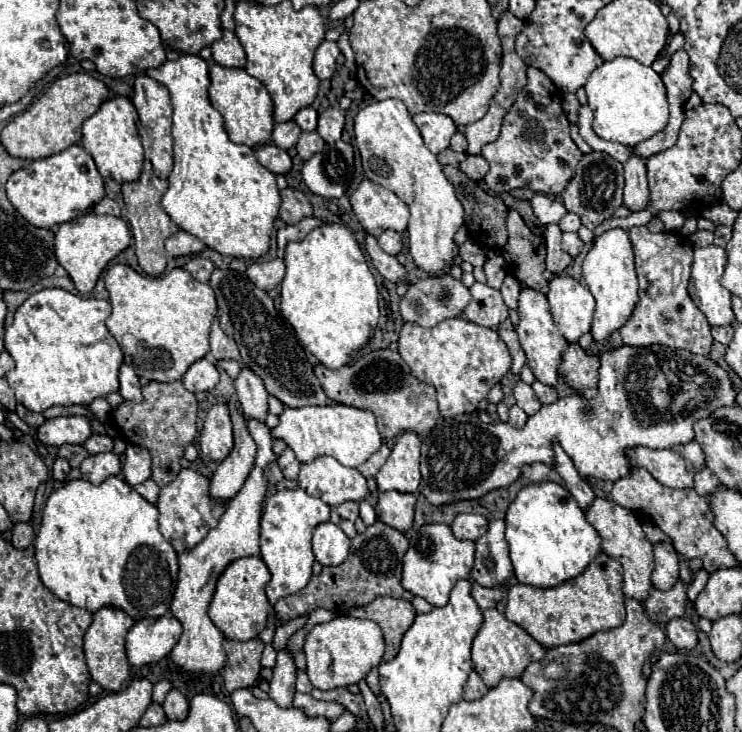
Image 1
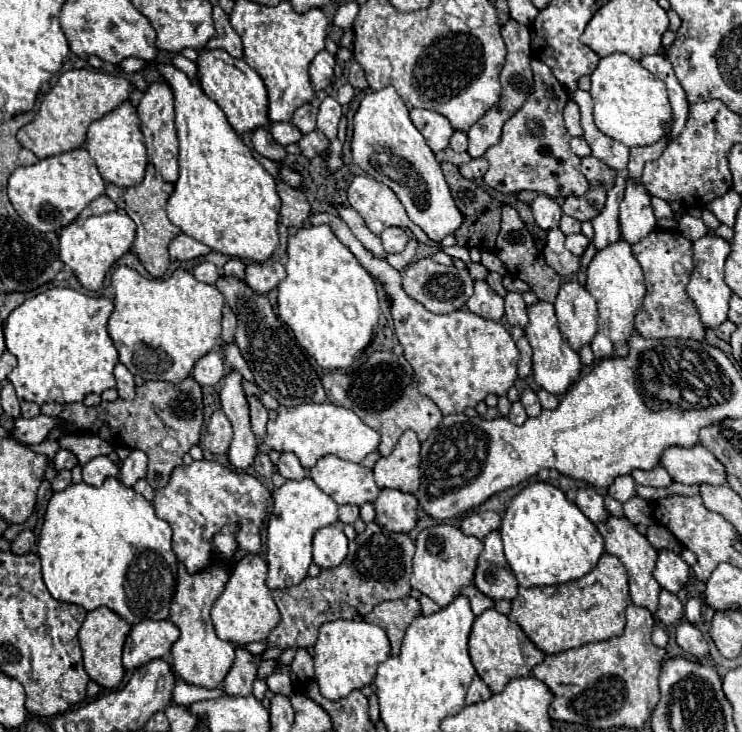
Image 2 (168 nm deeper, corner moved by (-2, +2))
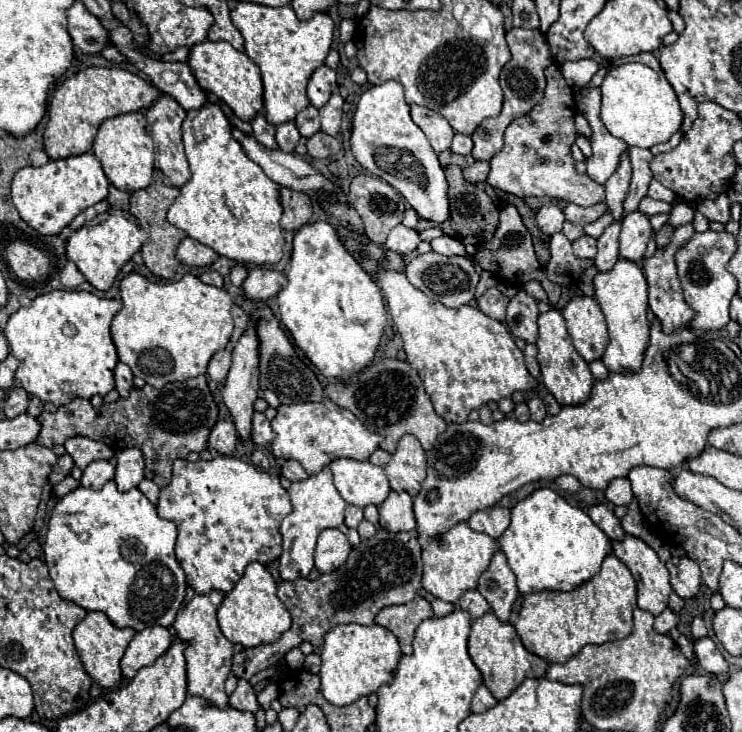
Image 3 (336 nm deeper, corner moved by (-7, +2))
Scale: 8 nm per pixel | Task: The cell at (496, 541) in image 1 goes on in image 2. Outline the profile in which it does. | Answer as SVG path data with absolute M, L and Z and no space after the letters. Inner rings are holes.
M491 532L485 540L483 540L485 548L479 556L479 562L477 562L477 570L475 570L475 578L473 578L473 584L489 598L493 600L513 600L517 596L517 580L515 580L515 574L511 572L505 556L503 556L503 542L501 542L501 536L497 532Z

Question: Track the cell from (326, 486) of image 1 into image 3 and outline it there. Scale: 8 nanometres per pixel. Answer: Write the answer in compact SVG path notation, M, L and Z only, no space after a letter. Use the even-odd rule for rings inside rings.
M336 458L328 468L332 470L336 490L348 504L362 508L368 504L380 506L390 492L384 468L370 462Z

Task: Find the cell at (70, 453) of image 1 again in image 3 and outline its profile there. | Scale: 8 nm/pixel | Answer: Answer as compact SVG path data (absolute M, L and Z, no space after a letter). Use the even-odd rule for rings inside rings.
M70 454L60 456L60 458L58 458L56 468L54 468L54 470L52 470L52 474L50 474L50 482L52 482L52 484L60 482L66 474L70 474L70 470L72 470L72 468L74 468L74 460L72 460L72 456L70 456Z

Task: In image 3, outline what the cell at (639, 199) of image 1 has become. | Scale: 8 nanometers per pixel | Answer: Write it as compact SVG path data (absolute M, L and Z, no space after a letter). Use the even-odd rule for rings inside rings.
M634 210L624 216L620 232L620 256L640 262L646 252L646 244L652 236L652 224L646 214Z

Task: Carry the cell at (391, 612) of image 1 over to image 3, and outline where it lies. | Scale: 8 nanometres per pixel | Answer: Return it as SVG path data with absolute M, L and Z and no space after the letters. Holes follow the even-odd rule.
M416 596L412 602L400 606L386 606L376 614L376 624L388 628L400 642L402 654L412 652L412 638L418 624L426 618L432 618L430 602L422 596Z

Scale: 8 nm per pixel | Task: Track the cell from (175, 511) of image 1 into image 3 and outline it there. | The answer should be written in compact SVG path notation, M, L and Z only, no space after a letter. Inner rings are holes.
M218 456L208 462L188 462L184 458L178 458L174 462L174 474L170 484L160 490L160 500L156 508L162 518L168 518L178 526L176 558L186 572L188 584L198 594L208 594L212 590L230 592L234 584L242 578L244 568L250 562L260 562L266 566L268 562L276 560L282 552L282 538L278 528L284 516L292 510L288 492L282 488L280 478L260 472L252 464L242 462L234 456Z

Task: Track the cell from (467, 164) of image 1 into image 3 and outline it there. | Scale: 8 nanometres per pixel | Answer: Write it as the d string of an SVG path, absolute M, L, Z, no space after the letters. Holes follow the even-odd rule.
M474 162L472 166L464 168L464 178L468 182L476 184L476 182L482 182L488 176L488 172L490 172L490 164L488 162Z

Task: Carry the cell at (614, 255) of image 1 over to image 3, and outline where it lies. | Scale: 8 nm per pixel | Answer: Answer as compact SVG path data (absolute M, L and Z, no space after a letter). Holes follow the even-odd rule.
M618 258L612 270L598 272L594 276L596 300L606 316L608 324L608 346L604 350L602 362L610 372L630 372L642 366L642 354L648 342L648 284L642 268L634 260Z

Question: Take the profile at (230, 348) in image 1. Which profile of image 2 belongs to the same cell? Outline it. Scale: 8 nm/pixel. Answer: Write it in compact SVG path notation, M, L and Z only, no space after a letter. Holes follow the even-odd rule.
M223 344L223 346L225 346L225 366L227 366L227 368L235 368L235 370L239 370L239 372L243 374L245 380L249 380L249 382L255 384L255 378L253 378L251 370L247 368L247 362L243 360L239 348L237 348L235 344Z

